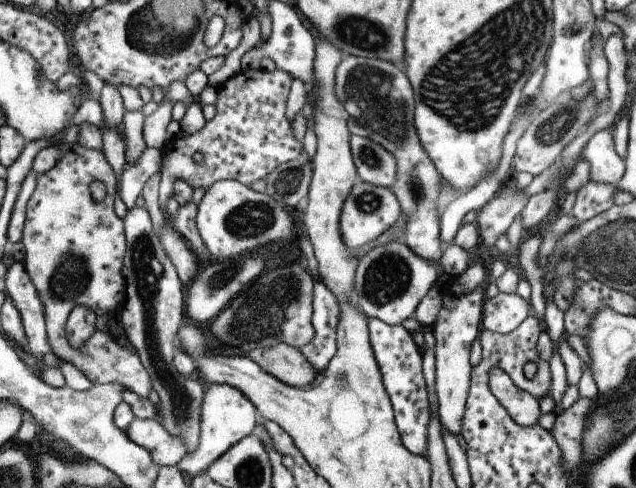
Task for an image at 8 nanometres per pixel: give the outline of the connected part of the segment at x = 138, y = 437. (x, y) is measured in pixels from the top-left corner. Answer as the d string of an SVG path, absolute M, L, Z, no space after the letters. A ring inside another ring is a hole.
M134 419L126 435L136 445L148 449L160 469L178 467L188 455L188 447L182 437L172 435L160 419Z

